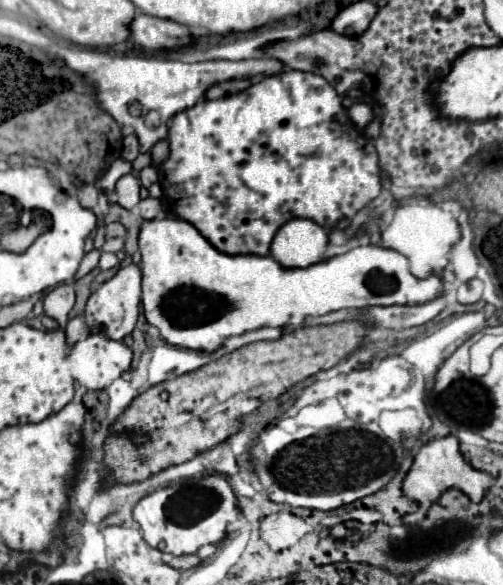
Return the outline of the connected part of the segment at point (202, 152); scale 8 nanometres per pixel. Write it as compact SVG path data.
M286 70L286 72L280 72L276 76L268 76L268 78L258 80L250 88L246 88L238 94L230 94L230 96L224 96L218 100L200 100L200 102L196 102L196 106L184 110L172 118L168 140L170 140L170 156L158 168L164 200L172 206L172 212L176 218L192 222L192 226L196 226L196 230L200 230L200 234L204 234L204 238L208 238L208 242L212 242L212 246L216 246L216 250L220 250L224 254L268 256L270 242L272 242L274 234L288 220L308 218L322 228L332 228L338 220L352 218L370 200L374 200L382 190L382 174L380 174L380 166L378 166L378 154L374 148L374 140L370 140L360 130L356 134L356 130L350 124L346 110L342 106L342 98L318 74L308 74L308 72L300 72L300 70Z

